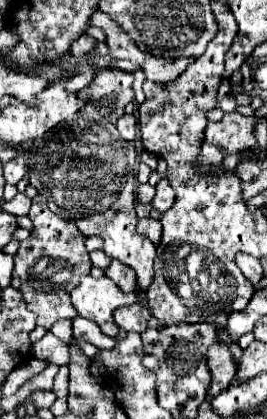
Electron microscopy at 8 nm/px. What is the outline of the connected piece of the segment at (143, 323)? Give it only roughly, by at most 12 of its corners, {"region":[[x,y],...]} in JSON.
{"region":[[135,302],[117,308],[115,324],[125,332],[147,328],[151,312]]}

